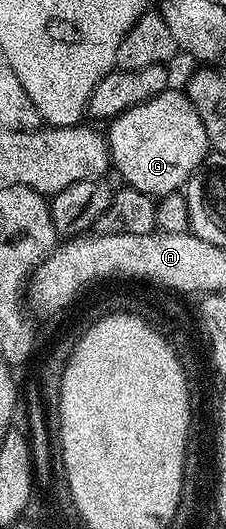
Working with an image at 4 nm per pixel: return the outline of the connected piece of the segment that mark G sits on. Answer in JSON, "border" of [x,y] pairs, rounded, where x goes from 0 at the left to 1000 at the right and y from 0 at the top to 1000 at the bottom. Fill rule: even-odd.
{"border":[[[743,170],[695,178],[659,193],[624,200],[588,200],[513,219],[465,242],[473,282],[491,293],[482,310],[496,319],[527,323],[540,346],[566,355],[624,359],[642,369],[699,374],[788,363],[823,350],[881,316],[898,312],[898,301],[925,291],[916,248],[854,200],[854,193],[805,172]]]}

